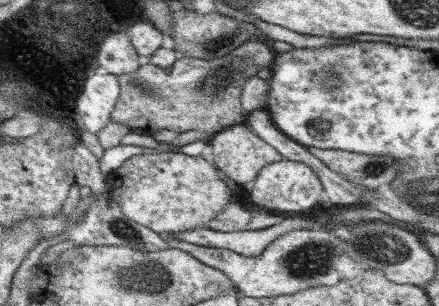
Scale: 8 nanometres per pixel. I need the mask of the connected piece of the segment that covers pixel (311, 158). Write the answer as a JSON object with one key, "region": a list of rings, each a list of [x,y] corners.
{"region":[[[253,109],[253,111],[247,111],[243,125],[249,127],[249,131],[255,133],[259,139],[263,139],[263,141],[269,143],[271,147],[275,147],[275,151],[277,151],[279,155],[283,155],[283,159],[289,159],[289,161],[297,161],[297,163],[305,163],[305,165],[309,165],[309,167],[317,173],[317,177],[321,179],[321,183],[323,183],[323,191],[327,193],[329,203],[335,203],[335,205],[347,205],[347,203],[359,203],[359,201],[361,201],[361,189],[353,187],[347,179],[343,179],[341,175],[337,175],[335,171],[331,171],[331,169],[329,169],[321,159],[317,159],[307,147],[303,147],[303,145],[299,145],[297,141],[289,139],[283,131],[277,131],[275,125],[273,125],[273,121],[271,121],[271,117],[269,117],[269,113],[267,113],[265,109]]]}

